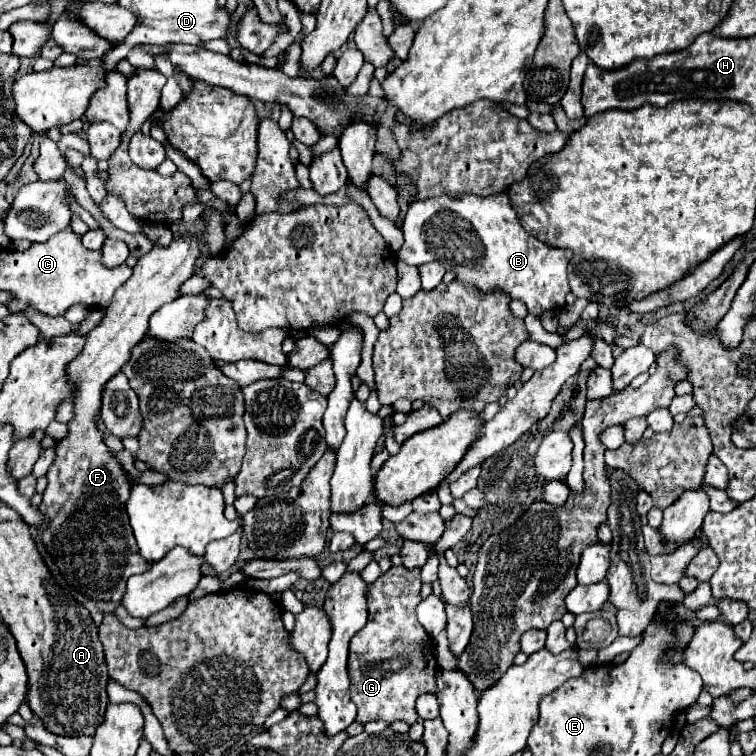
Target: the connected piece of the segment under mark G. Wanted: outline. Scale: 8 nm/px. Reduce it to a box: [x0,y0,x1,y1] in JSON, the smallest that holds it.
[349,567,437,723]

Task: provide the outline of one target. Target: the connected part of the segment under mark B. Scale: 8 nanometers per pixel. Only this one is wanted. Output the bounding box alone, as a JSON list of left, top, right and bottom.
[397,193,572,315]

